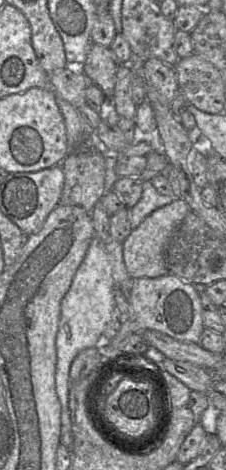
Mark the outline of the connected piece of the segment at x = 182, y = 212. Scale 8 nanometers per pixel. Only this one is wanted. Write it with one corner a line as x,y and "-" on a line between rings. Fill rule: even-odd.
175,199
171,204
152,212
132,230
123,242
123,259
132,279
157,278
169,273
165,263
165,251
173,232
189,211
191,210
185,201

